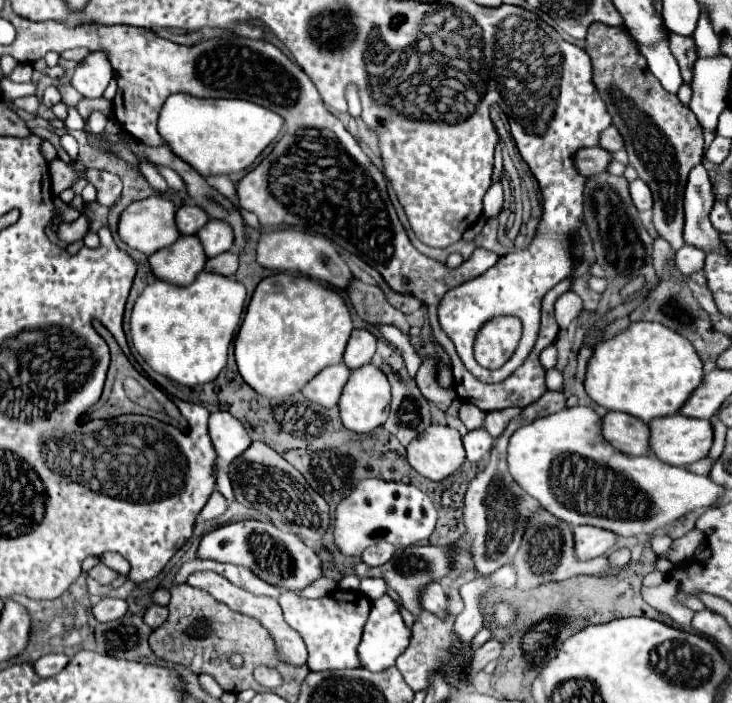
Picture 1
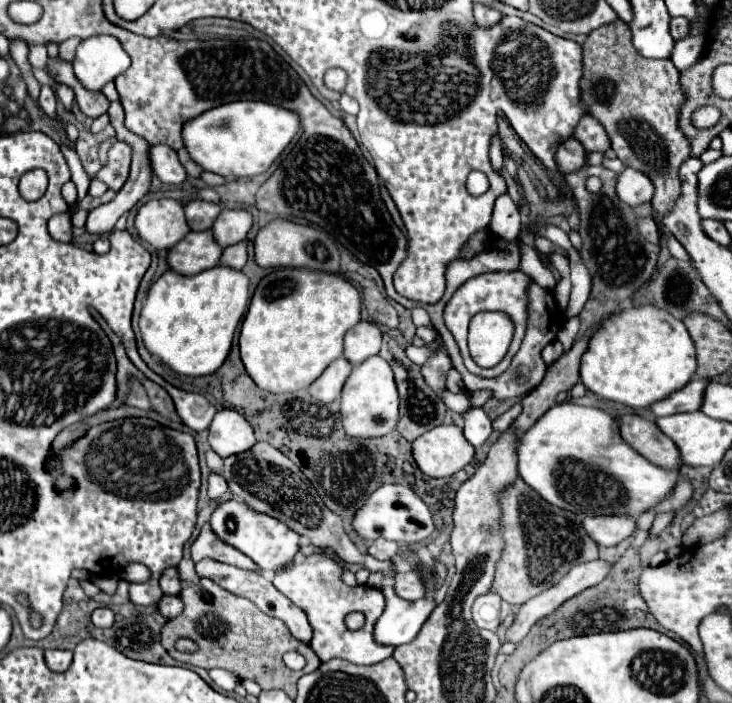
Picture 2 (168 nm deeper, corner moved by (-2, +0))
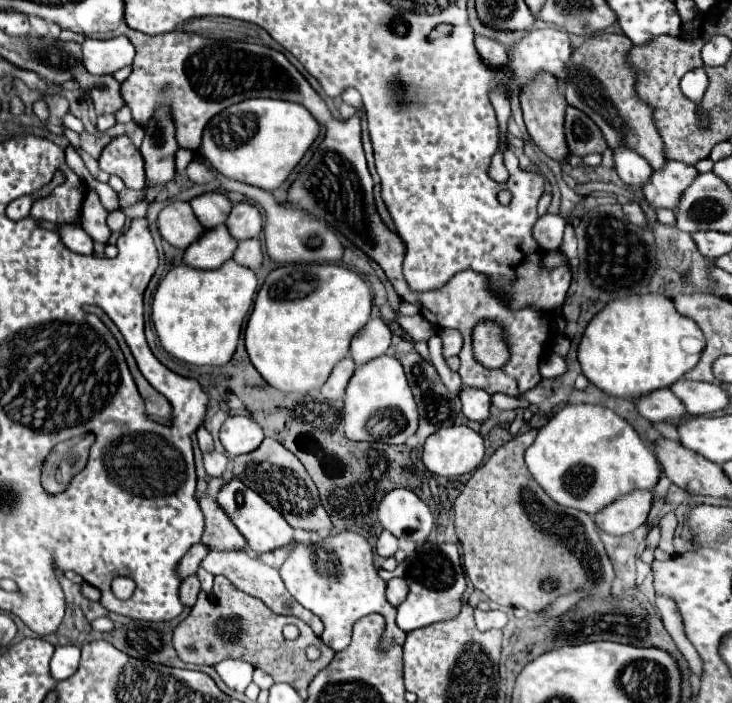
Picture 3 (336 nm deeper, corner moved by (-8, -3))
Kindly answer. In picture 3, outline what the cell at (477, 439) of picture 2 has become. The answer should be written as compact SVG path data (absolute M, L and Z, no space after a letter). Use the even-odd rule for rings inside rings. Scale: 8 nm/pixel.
M461 387L459 399L461 399L461 403L463 403L463 413L465 413L471 421L483 423L483 421L489 417L491 397L489 397L487 391L475 389L475 387Z

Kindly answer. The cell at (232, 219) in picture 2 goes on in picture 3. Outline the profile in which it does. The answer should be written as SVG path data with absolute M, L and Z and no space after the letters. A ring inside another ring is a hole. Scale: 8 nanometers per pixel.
M251 203L233 205L233 211L227 217L227 229L237 241L259 237L261 227L263 227L263 217L255 205Z

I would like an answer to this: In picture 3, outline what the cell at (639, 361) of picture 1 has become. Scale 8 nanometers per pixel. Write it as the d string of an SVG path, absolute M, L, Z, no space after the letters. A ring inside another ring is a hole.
M631 295L613 299L603 307L587 325L581 343L579 343L579 363L583 369L583 375L603 389L605 393L611 393L615 397L635 399L645 393L651 393L661 387L669 387L675 381L683 377L685 371L693 369L699 363L699 357L705 347L705 335L701 333L699 325L685 315L679 315L673 301L663 295Z

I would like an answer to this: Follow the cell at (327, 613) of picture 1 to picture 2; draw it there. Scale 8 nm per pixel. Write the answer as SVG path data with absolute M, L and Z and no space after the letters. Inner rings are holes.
M313 554L295 562L283 572L277 572L273 578L273 586L307 614L307 620L313 628L313 638L309 646L321 662L341 658L353 664L369 666L389 658L393 654L393 648L379 646L373 640L373 624L381 616L385 606L383 592L369 586L347 586L341 582L337 570L343 570L343 564L335 560L335 556ZM349 612L361 612L365 616L365 626L359 630L349 630L345 624L345 616Z

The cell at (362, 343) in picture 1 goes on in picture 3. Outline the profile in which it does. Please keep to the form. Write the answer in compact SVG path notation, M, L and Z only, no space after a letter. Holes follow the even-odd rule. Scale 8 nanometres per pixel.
M369 319L369 323L353 337L351 357L357 365L363 365L375 357L385 355L391 345L391 329L383 319Z

